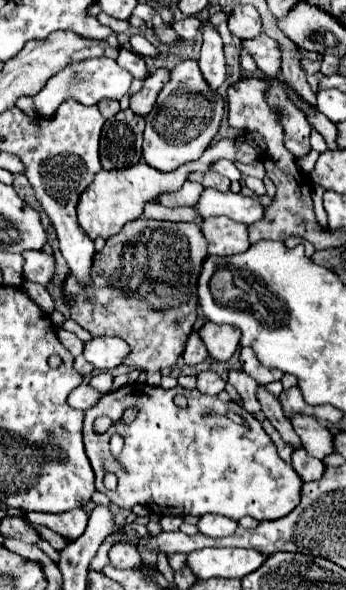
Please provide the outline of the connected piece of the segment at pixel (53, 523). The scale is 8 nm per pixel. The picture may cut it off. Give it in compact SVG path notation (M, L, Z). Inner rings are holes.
M83 508L67 510L67 514L43 514L43 512L27 512L25 514L31 524L41 524L51 528L53 532L65 536L67 540L77 540L87 526L87 514Z

